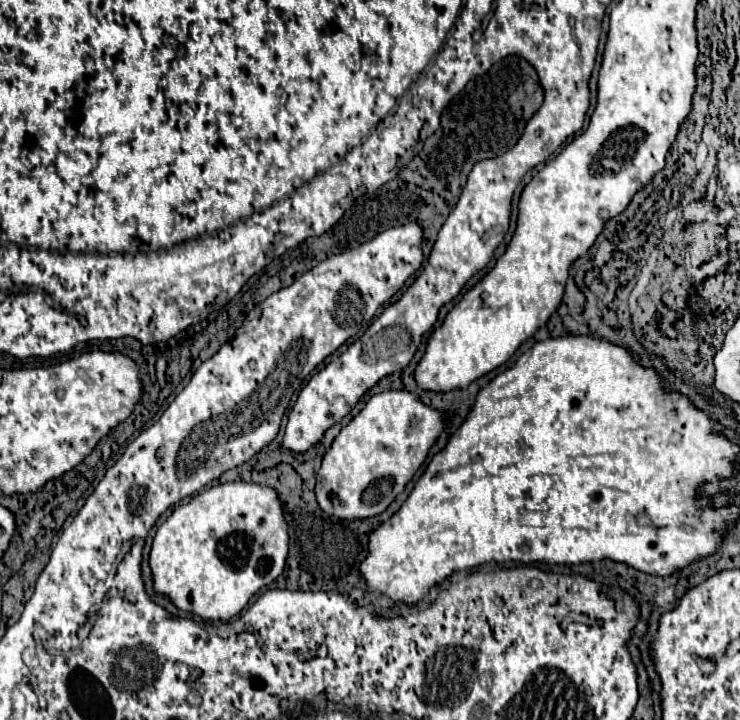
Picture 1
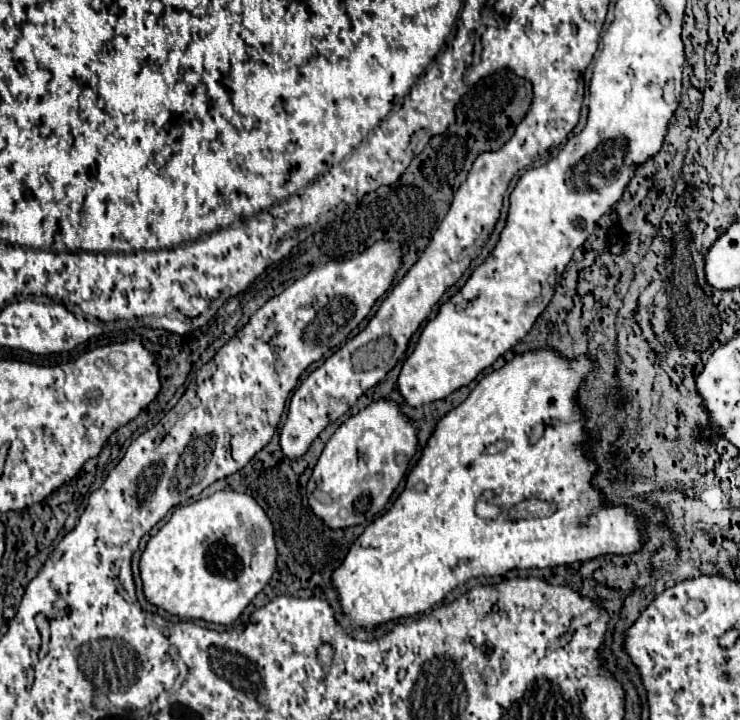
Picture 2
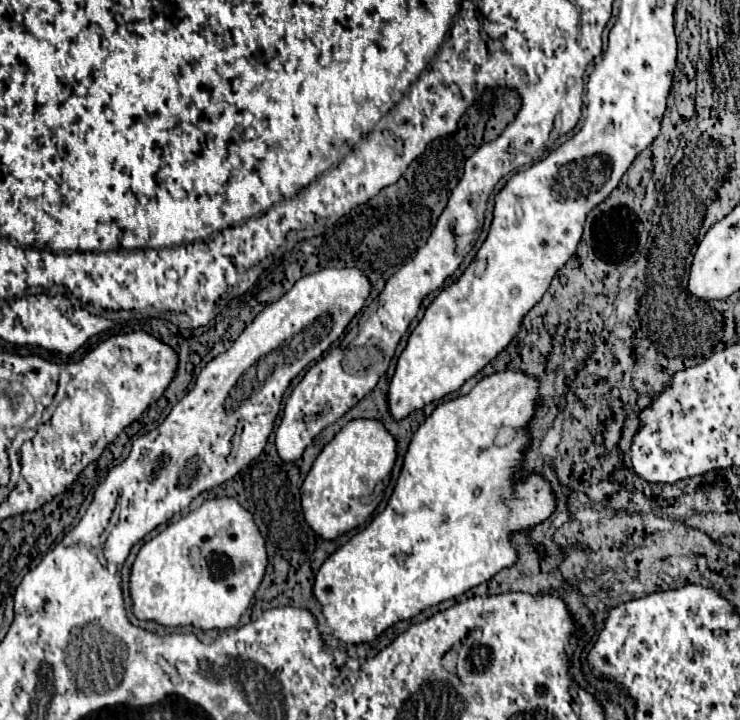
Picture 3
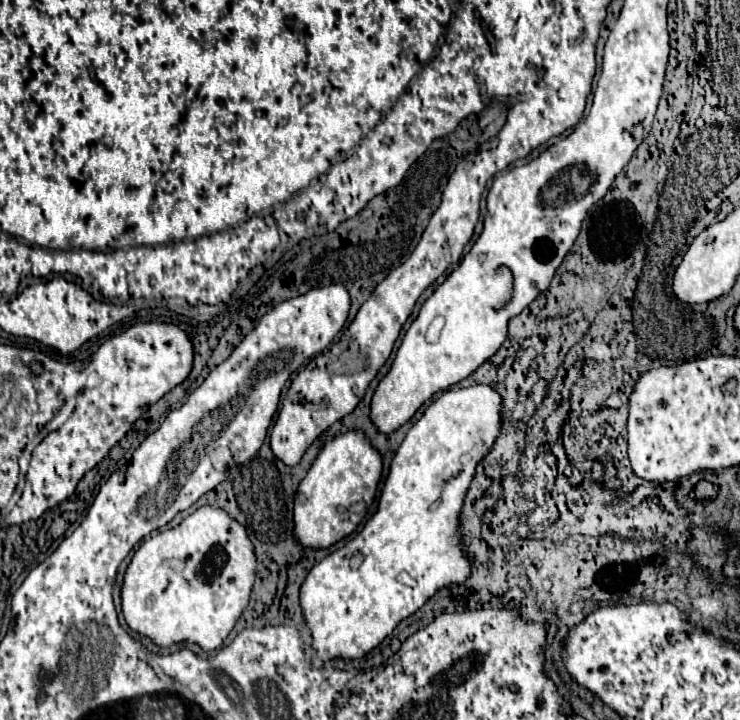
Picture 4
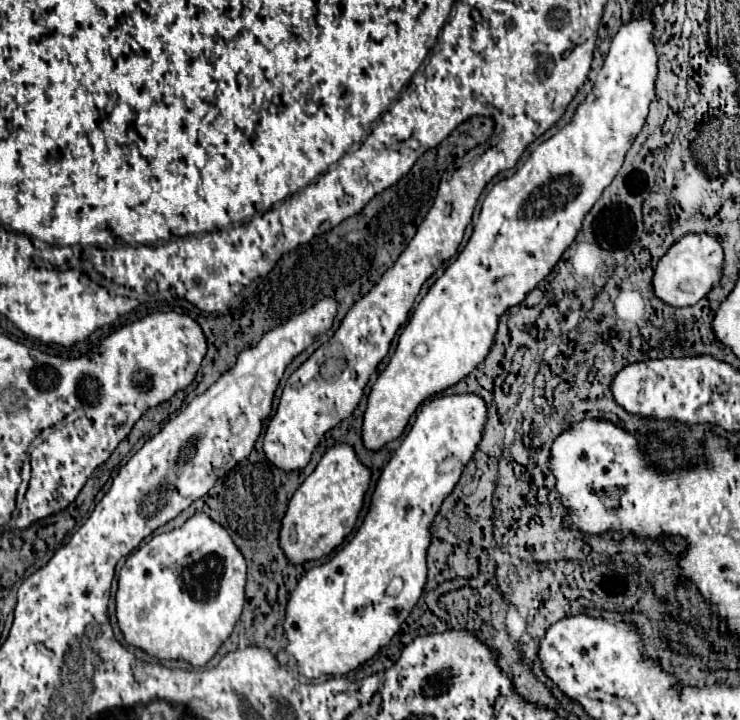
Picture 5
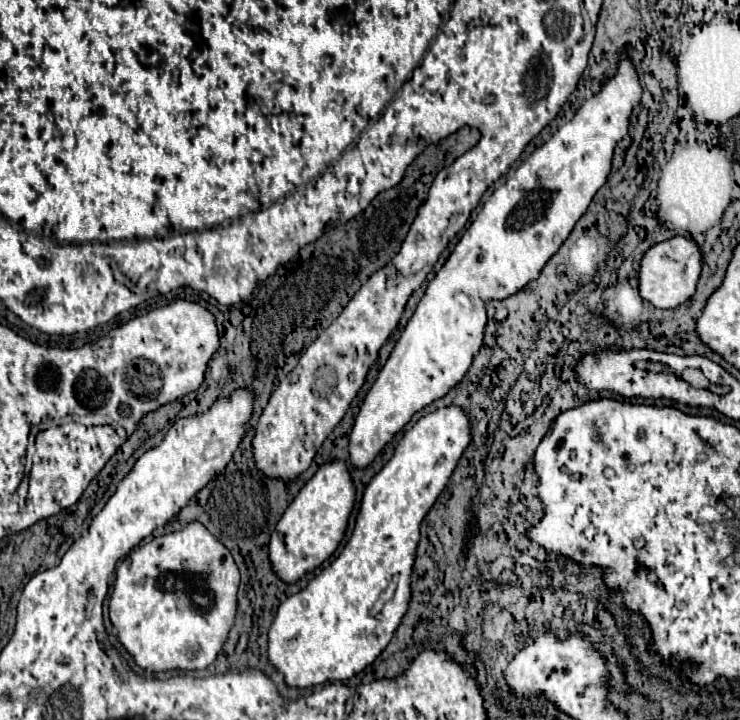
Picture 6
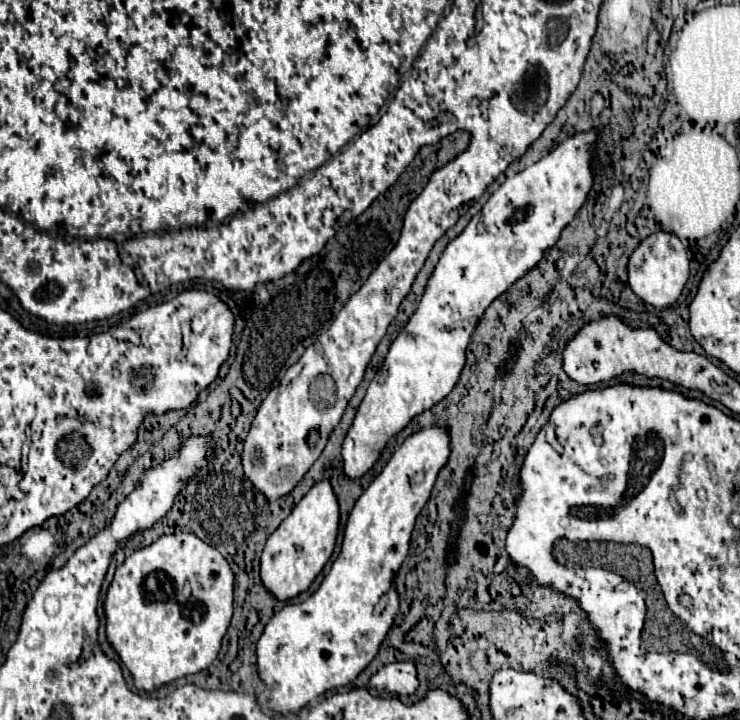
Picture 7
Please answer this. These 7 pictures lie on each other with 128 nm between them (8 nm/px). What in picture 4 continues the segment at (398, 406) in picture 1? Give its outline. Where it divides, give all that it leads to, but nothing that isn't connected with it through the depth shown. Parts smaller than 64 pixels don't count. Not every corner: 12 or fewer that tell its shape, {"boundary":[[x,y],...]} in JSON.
{"boundary":[[362,432],[328,442],[296,490],[292,530],[320,550],[350,536],[382,458]]}

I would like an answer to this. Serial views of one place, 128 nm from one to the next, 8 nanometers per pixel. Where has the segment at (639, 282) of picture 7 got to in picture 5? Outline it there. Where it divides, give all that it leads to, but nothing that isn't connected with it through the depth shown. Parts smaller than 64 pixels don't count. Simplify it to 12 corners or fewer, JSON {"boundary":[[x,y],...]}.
{"boundary":[[686,234],[658,260],[654,296],[692,306],[720,280],[716,238]]}

